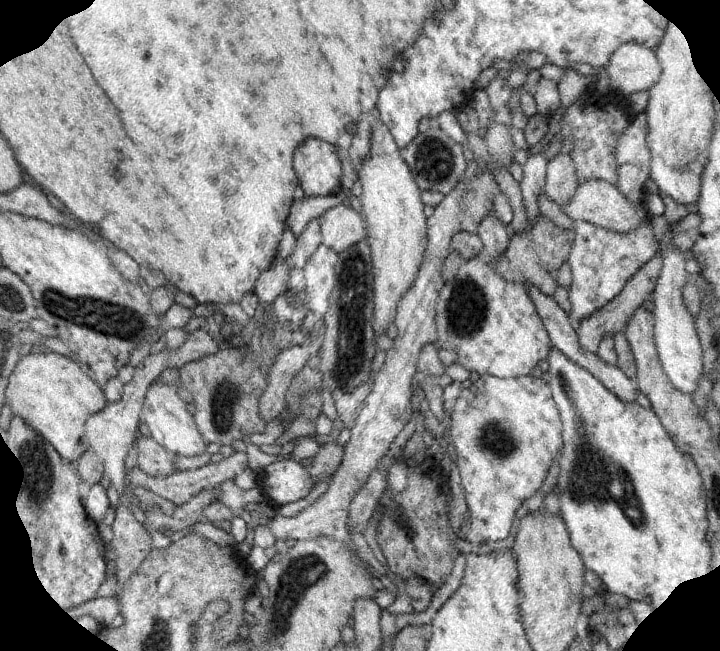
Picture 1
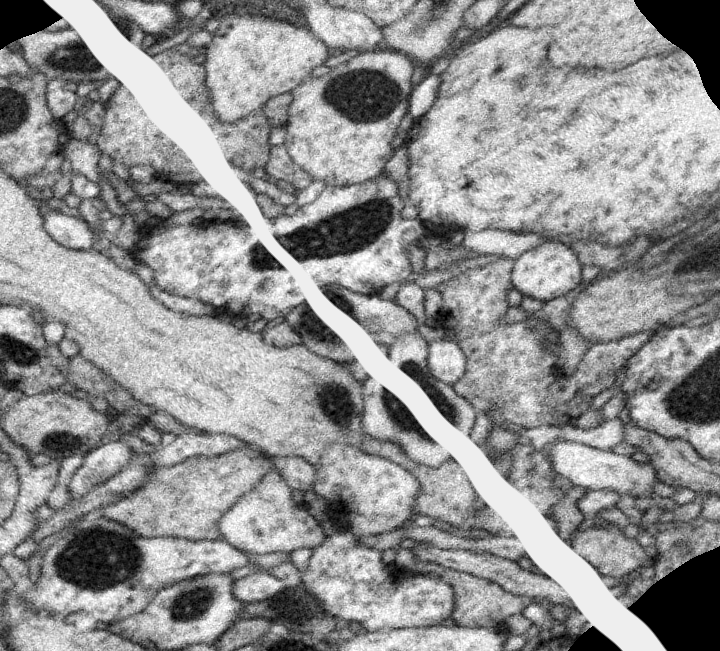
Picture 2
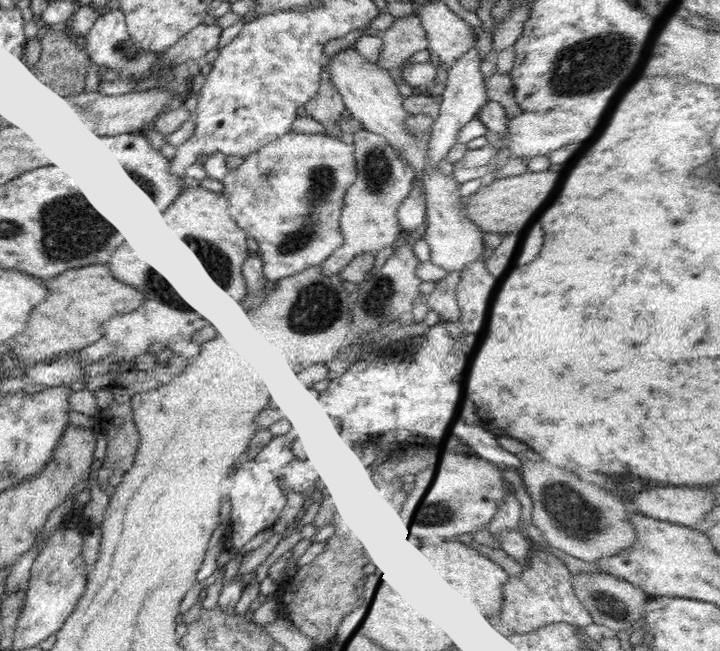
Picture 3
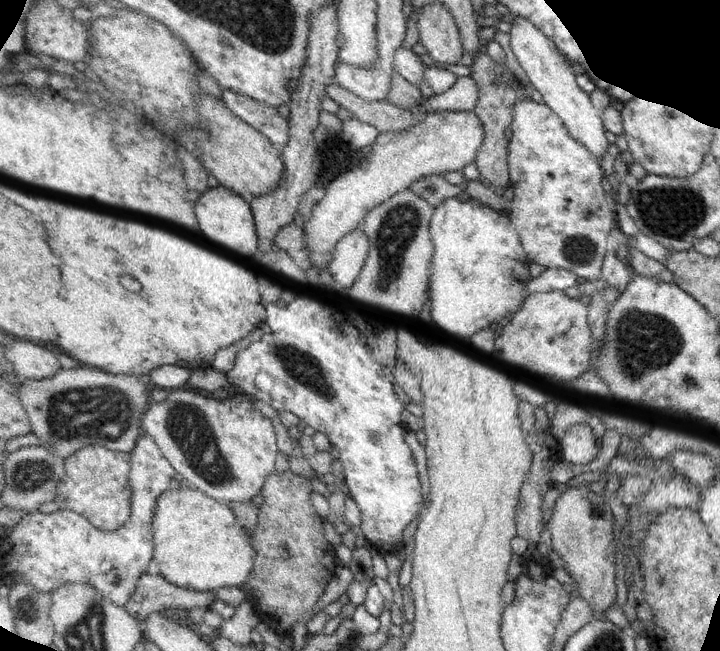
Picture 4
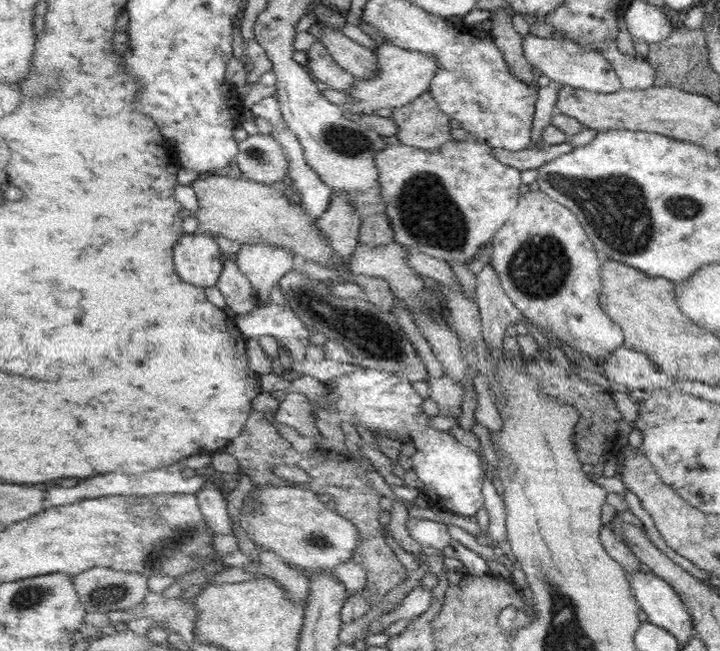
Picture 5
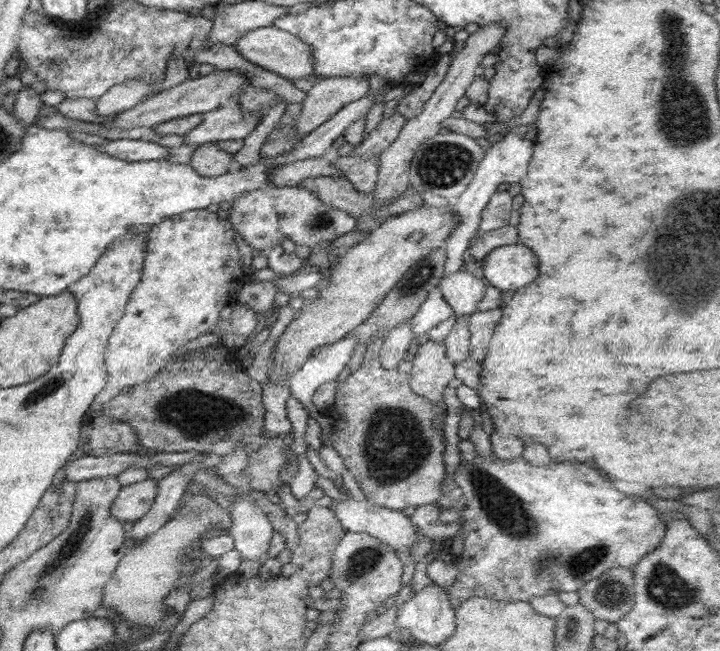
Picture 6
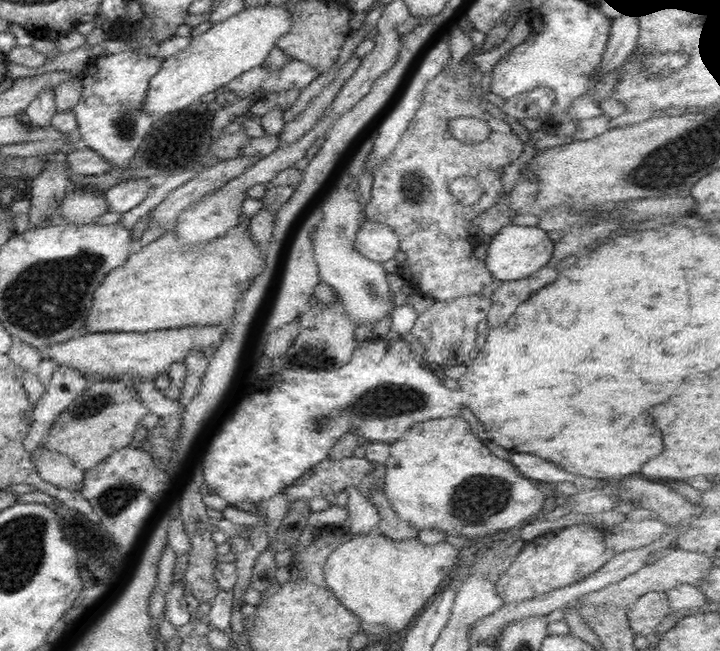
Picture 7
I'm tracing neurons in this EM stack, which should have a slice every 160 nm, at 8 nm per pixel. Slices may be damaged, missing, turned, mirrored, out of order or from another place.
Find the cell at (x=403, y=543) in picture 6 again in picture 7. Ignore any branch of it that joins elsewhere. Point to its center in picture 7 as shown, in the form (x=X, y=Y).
(x=439, y=478)

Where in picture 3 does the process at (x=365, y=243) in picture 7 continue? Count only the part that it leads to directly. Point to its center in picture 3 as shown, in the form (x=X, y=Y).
(x=409, y=212)

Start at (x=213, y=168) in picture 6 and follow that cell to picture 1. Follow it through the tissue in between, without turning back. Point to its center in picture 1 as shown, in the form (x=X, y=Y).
(x=615, y=318)

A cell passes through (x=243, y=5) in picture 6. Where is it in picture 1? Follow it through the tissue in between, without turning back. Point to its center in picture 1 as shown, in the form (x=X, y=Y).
(x=675, y=337)

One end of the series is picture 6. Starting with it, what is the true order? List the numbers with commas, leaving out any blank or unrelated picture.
6, 1, 5, 3, 4, 2, 7

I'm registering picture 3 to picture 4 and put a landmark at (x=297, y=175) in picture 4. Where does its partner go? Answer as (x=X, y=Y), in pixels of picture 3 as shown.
(x=495, y=189)

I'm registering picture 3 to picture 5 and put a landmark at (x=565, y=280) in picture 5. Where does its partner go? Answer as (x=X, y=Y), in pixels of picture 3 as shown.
(x=147, y=296)

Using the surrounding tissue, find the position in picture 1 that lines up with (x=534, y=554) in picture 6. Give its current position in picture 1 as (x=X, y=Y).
(x=87, y=323)

